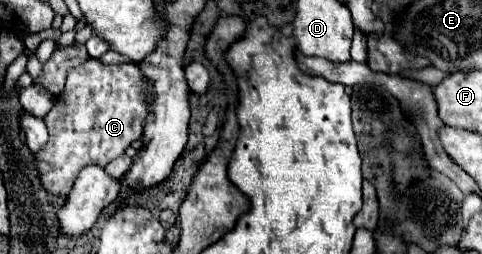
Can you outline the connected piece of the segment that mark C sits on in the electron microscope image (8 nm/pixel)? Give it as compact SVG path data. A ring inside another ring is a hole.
M89 58L81 66L73 68L67 74L63 94L57 96L53 110L43 118L47 128L49 128L49 142L47 142L47 146L43 146L43 150L39 150L39 154L33 154L35 156L35 170L43 182L43 188L49 194L67 196L73 180L77 178L77 174L85 166L103 168L113 158L121 156L129 148L131 142L139 140L143 134L143 120L147 116L147 104L145 104L147 90L149 90L149 84L143 80L139 68L133 64L105 66L99 60Z

